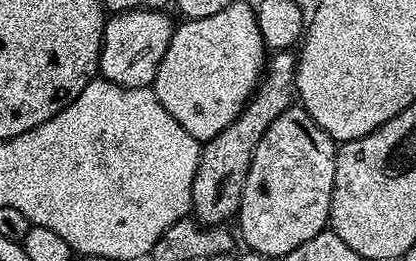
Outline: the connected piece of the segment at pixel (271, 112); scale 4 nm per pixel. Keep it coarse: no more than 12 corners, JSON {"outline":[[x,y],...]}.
{"outline":[[295,51],[272,52],[244,109],[203,141],[191,215],[240,211],[262,134],[294,104]]}

